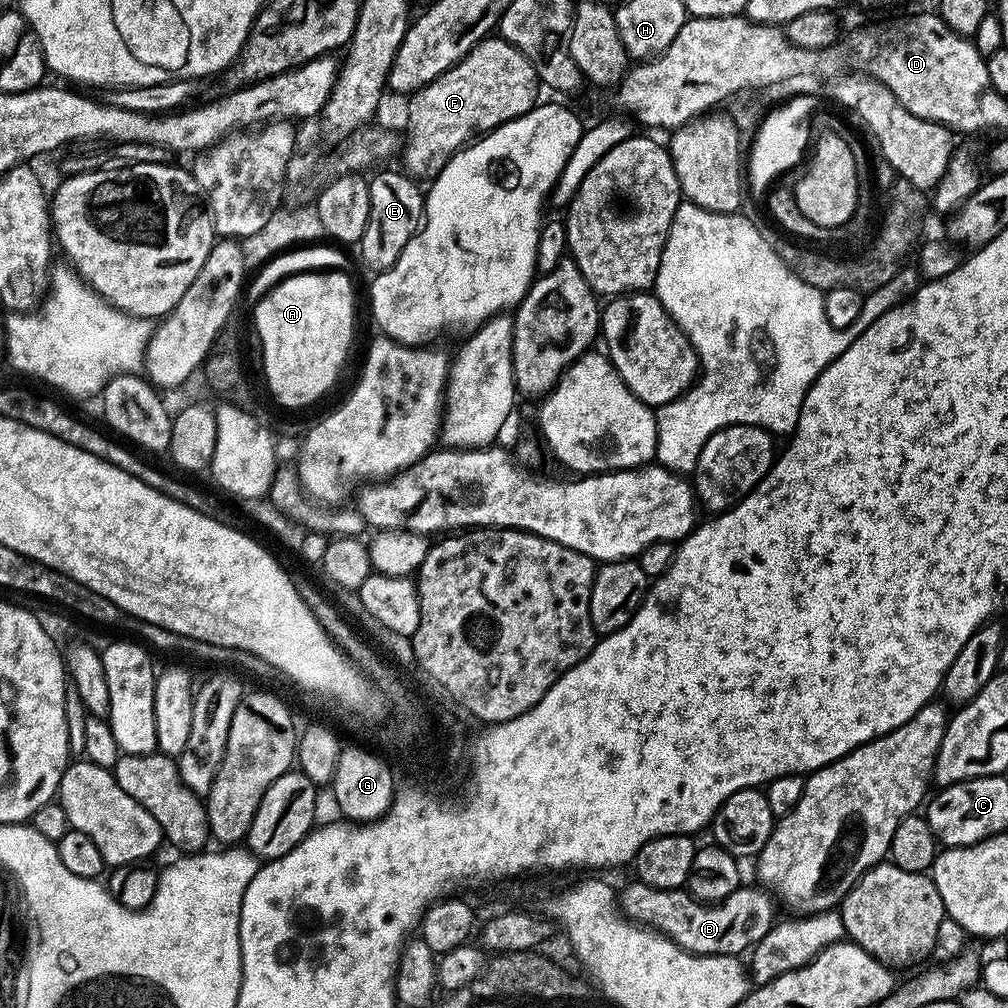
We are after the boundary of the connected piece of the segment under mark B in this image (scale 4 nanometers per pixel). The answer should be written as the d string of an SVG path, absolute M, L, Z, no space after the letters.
M631 882L618 892L618 908L629 921L647 926L694 956L735 956L755 948L772 929L774 900L763 887L741 886L725 900L706 904L689 896L687 891L671 888L658 890L639 882Z

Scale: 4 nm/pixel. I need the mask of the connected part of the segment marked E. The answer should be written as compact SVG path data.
M380 172L368 180L370 190L370 214L366 222L366 230L358 245L360 256L375 270L383 270L398 262L398 254L410 242L416 229L424 219L425 193L413 177L400 172Z

